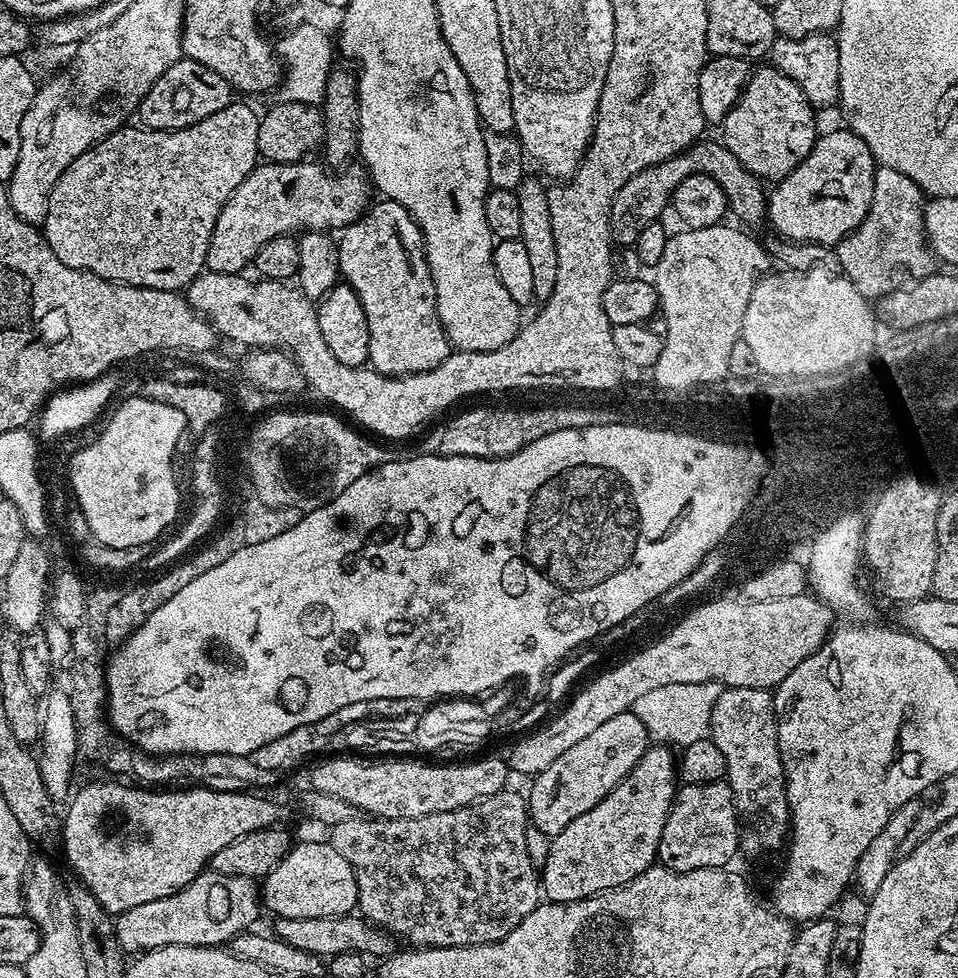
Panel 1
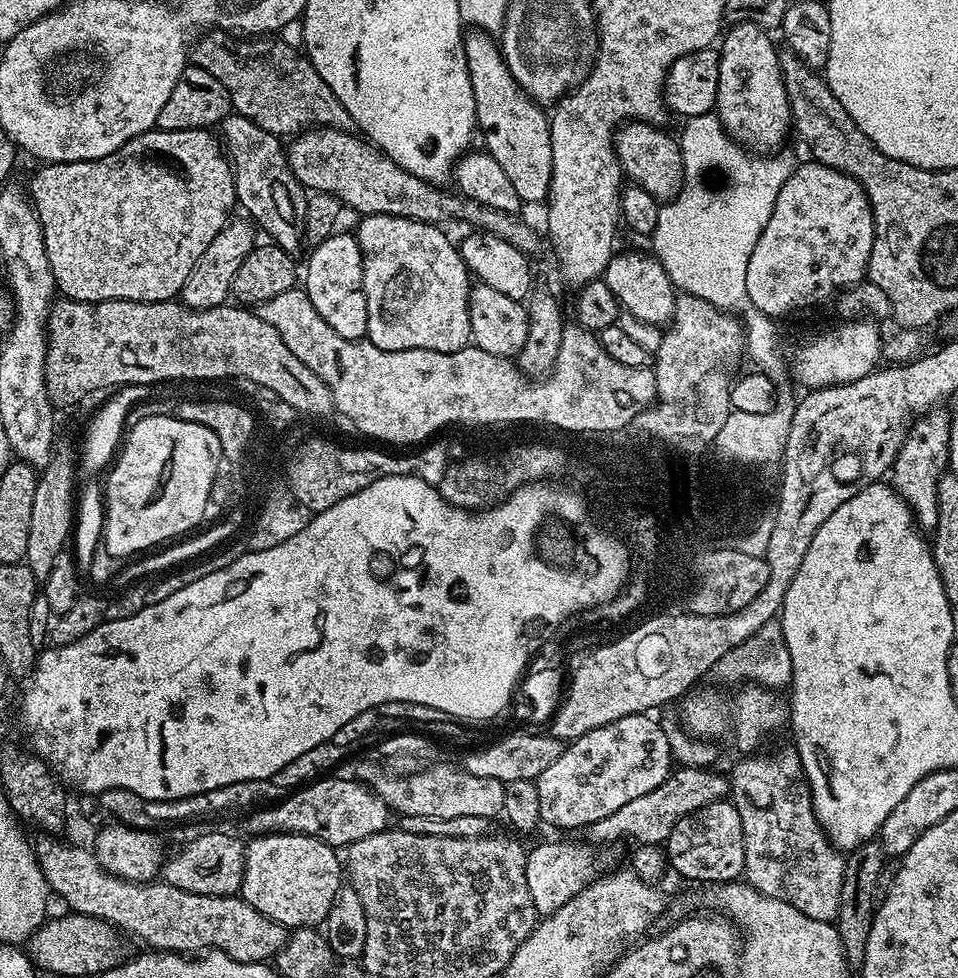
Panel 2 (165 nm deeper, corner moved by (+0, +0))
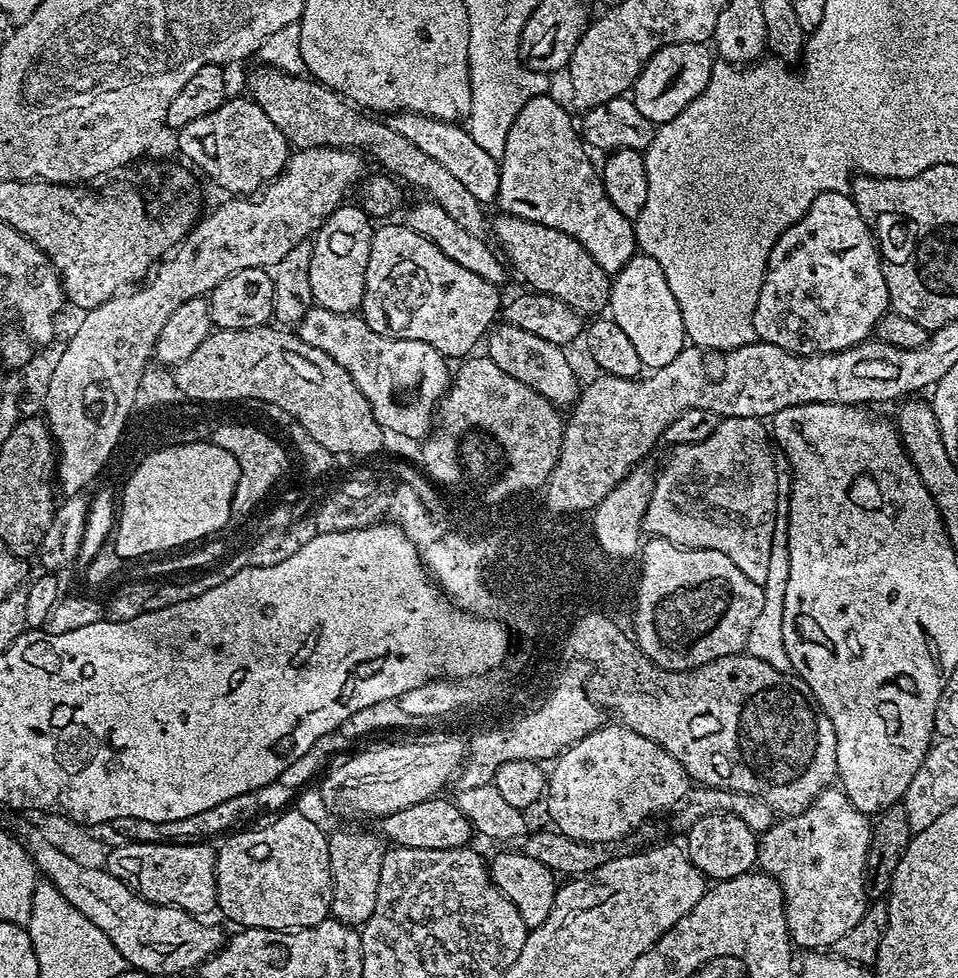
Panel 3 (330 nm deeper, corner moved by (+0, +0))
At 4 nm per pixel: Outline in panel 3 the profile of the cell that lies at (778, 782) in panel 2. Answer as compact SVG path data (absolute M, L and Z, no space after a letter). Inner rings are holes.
M833 786L819 792L819 794L816 795L816 801L804 812L799 812L796 816L785 816L777 819L768 829L759 833L756 846L756 863L759 871L762 872L767 879L776 880L778 886L782 890L782 894L784 895L784 913L786 914L786 922L788 923L788 933L791 934L792 943L797 949L831 949L833 946L841 943L844 939L844 935L862 919L862 914L867 910L870 903L870 893L864 886L864 871L866 870L866 854L870 848L870 838L872 837L872 826L873 821L870 819L869 813L858 810L858 808L850 802L843 788Z

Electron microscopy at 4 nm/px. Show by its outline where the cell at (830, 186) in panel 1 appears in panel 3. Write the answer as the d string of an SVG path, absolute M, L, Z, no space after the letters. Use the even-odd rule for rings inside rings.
M823 192L810 202L810 210L774 242L768 269L754 310L756 340L778 346L796 356L841 352L869 339L876 324L889 311L886 278L880 265L880 250L873 229L862 218L848 192Z

